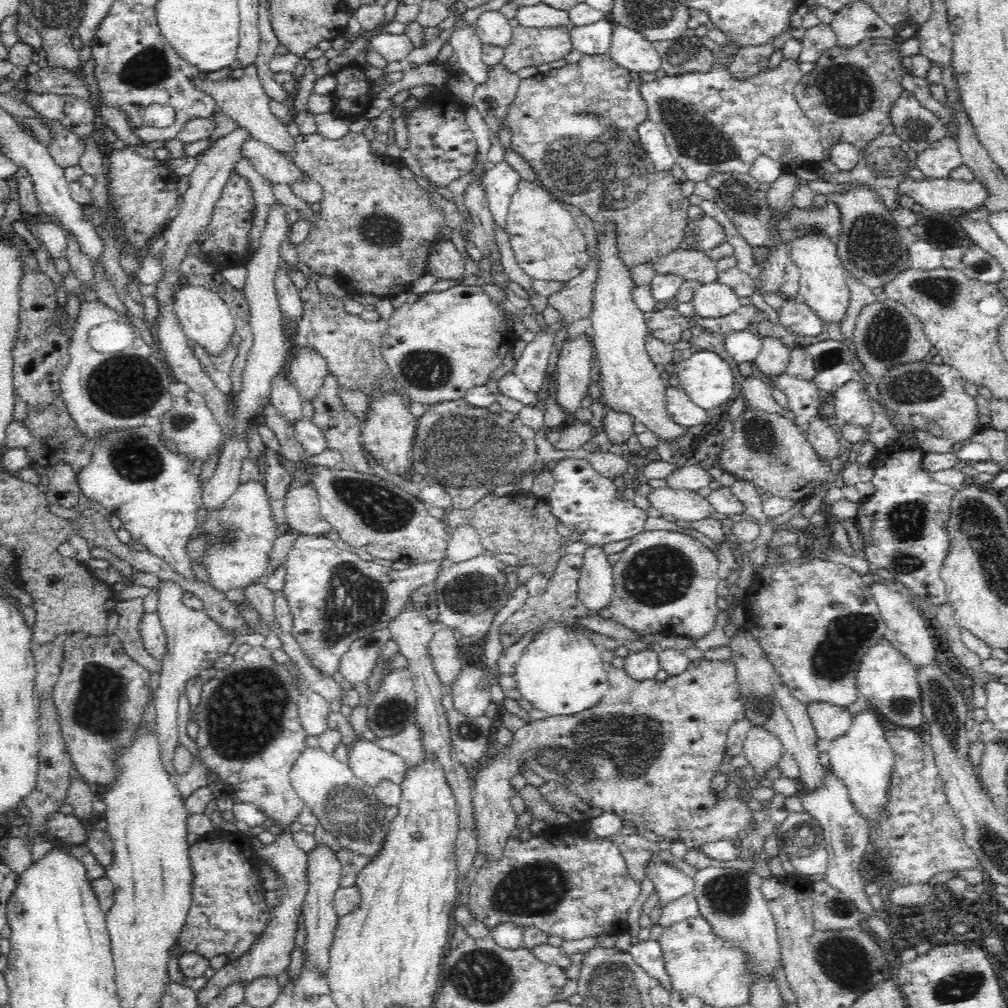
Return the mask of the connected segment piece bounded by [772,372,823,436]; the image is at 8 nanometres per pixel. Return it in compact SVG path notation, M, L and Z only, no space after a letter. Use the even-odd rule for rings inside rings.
M785 372L774 378L772 384L786 394L789 408L796 413L796 425L805 436L810 419L822 414L822 392L817 384L813 380L788 376Z

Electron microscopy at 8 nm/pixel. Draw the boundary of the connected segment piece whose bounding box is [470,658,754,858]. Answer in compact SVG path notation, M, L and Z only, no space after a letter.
M704 658L691 661L682 674L669 675L664 681L656 679L637 681L630 678L624 668L614 667L612 664L604 664L604 668L606 668L609 687L596 706L583 710L581 713L532 720L530 724L525 724L511 731L511 739L508 744L499 746L494 744L490 747L487 750L487 755L483 756L481 763L471 770L470 777L472 783L474 783L472 802L476 819L476 831L478 831L478 852L482 852L486 858L498 857L499 852L503 850L506 839L515 832L517 815L510 803L510 797L514 794L514 788L510 784L510 780L516 774L522 774L522 770L532 770L534 774L537 773L538 776L545 779L546 783L553 782L559 786L563 785L590 808L600 808L604 812L616 813L620 818L634 821L637 828L652 830L661 840L678 841L680 844L687 846L688 849L696 849L698 851L701 846L709 845L710 842L732 841L733 838L738 836L740 830L746 830L754 813L750 808L750 804L740 796L736 796L731 803L726 796L722 796L722 791L716 791L712 786L712 778L720 773L720 764L723 763L722 758L726 754L727 732L735 722L745 716L745 712L743 712L744 700L739 698L735 667L731 664L730 658L725 661L712 661Z

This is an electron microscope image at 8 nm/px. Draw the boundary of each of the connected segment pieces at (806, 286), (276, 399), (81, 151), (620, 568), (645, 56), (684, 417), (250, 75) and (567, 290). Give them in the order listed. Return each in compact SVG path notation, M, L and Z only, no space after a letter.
M810 234L791 243L790 258L800 271L798 298L806 302L810 311L821 320L822 326L838 326L846 318L850 289L846 285L848 272L838 258L836 243L823 234Z
M285 370L280 372L274 380L272 380L272 388L270 394L271 405L281 415L284 422L294 427L302 415L302 400L300 392L295 386L290 384L290 381L285 377Z
M43 117L41 119L50 130L51 142L47 148L56 165L62 169L76 166L85 154L86 145L84 145L84 141L80 140L74 132L68 132L65 126L59 122L45 120Z
M647 530L634 536L631 544L619 554L621 558L613 563L614 598L608 608L612 620L639 634L664 634L701 639L714 629L718 610L717 586L718 560L713 550L698 538L672 530Z
M616 23L609 56L618 67L638 75L644 72L654 74L661 68L661 57L654 44L647 42L638 31L627 30Z
M670 385L666 388L666 409L674 421L685 427L704 424L708 418L707 410L696 406L684 390Z
M255 62L246 68L245 74L241 78L227 77L218 82L208 78L207 80L198 80L198 86L201 87L202 91L209 92L215 99L218 109L236 120L238 126L246 129L256 140L271 146L287 159L292 159L293 155L296 157L296 138L288 133L286 124L271 113L269 108L270 98L259 82Z
M590 259L580 276L566 282L560 292L547 297L548 305L566 317L568 325L578 318L590 316L596 266L597 261Z

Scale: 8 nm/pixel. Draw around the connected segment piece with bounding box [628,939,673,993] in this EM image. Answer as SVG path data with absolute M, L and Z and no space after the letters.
M653 939L640 941L633 944L628 951L633 959L650 975L650 979L668 993L673 992L672 980L666 972L663 961L663 952L659 942Z

